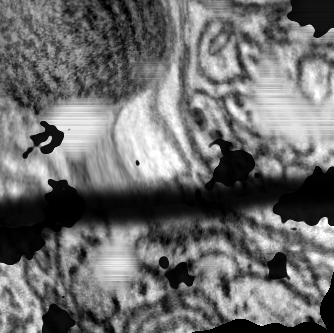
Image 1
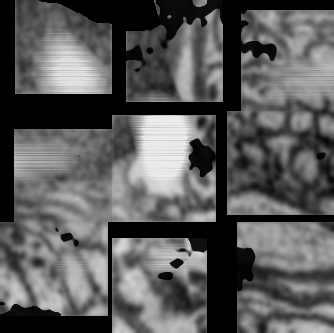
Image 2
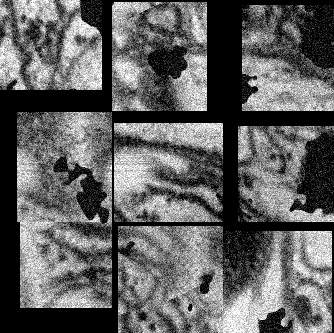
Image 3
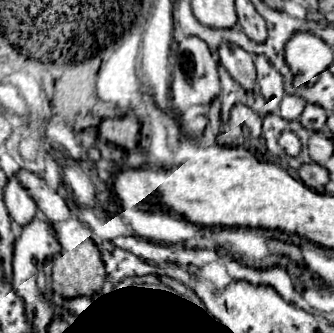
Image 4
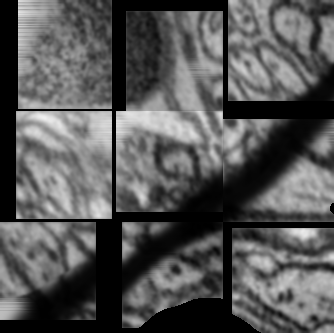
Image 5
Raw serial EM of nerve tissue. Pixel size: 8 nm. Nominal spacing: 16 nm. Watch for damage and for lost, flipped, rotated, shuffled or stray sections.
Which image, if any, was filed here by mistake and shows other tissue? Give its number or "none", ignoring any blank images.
none

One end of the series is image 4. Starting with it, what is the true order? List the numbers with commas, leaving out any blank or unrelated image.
4, 3, 5, 1, 2

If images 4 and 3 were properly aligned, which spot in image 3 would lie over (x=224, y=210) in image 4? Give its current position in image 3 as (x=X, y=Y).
(x=139, y=127)

